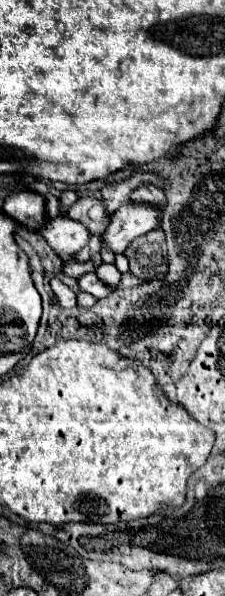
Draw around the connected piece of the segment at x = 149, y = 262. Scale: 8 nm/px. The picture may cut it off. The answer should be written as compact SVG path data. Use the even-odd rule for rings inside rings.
M161 228L135 238L123 254L129 260L129 270L139 278L155 280L163 278L167 272L167 246Z

